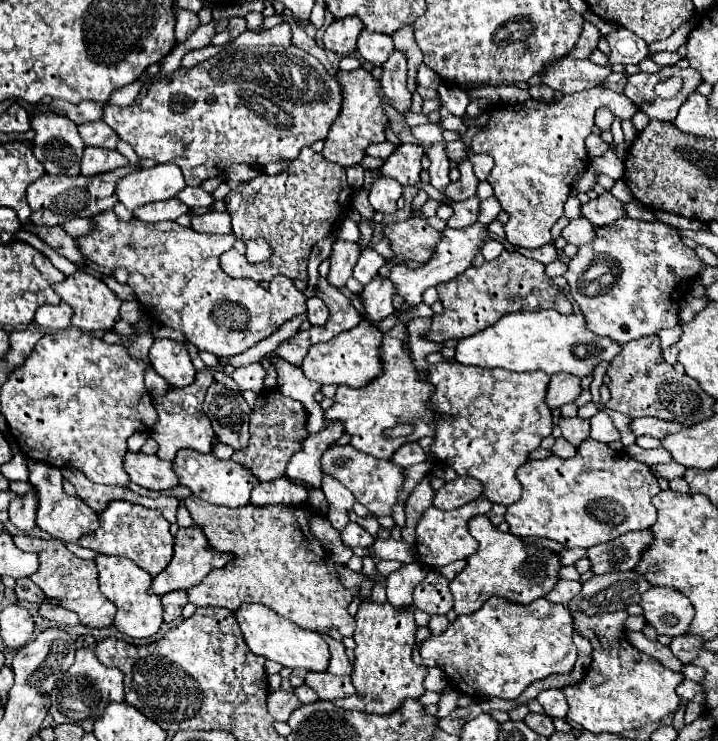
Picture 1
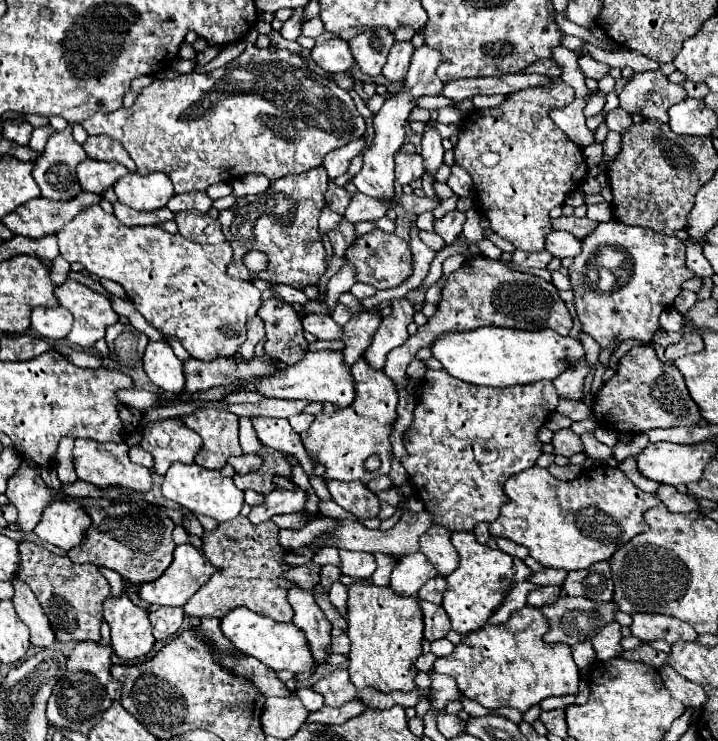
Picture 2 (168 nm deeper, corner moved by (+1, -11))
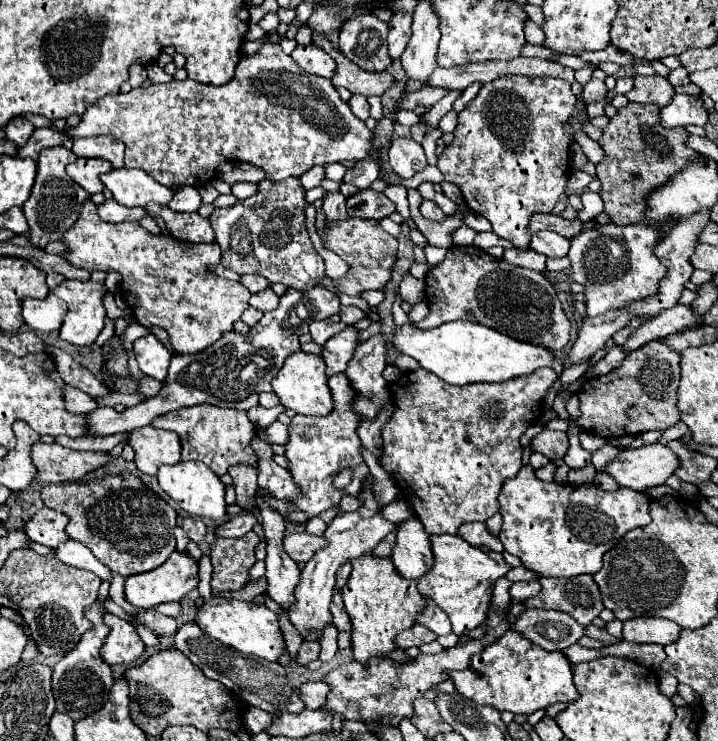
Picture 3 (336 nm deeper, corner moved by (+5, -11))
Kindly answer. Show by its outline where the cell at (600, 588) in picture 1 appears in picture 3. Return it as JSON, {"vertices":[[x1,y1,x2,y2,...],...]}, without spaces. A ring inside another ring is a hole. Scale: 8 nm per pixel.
{"vertices":[[546,609,522,611,512,629,546,651,564,651,574,645,584,631,570,615]]}

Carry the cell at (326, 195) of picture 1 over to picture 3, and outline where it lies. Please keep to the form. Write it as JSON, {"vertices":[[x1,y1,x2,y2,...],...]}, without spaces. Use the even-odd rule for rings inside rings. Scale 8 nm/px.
{"vertices":[[300,177,284,181,264,179,258,185,256,195,238,201,232,207,216,207,210,215,210,223,222,251,220,263,238,275,258,273,270,283,282,283,290,289,304,291,318,285,324,275,324,261,306,231,304,207,306,201,304,189,300,187]]}

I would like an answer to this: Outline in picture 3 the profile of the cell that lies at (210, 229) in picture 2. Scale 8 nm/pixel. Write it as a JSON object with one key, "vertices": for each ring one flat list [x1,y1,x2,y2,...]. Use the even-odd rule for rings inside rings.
{"vertices":[[148,203,144,209,152,219,162,217,168,233,180,241,188,241,188,243,212,243,214,241,208,219,200,217,198,213,178,213,178,211,172,211,168,205,160,205,160,203]]}

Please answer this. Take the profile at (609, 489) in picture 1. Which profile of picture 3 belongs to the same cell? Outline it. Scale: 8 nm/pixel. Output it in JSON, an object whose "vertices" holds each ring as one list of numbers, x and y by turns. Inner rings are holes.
{"vertices":[[530,465,504,483,498,497,504,519,498,533,504,549,516,555,522,565,540,577,594,575,602,567,602,557,630,529,650,523,648,497,632,489,604,491,586,485,558,485,540,481],[598,511,608,517,598,517]]}

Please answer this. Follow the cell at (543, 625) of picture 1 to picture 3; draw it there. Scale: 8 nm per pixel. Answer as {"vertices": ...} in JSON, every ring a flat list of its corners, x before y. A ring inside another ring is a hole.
{"vertices":[[508,629,496,643,474,655,470,667,464,671,448,673,464,697,480,705,496,707,498,711,510,711,514,715,532,715,538,709,546,709,552,703,572,703,580,695,572,683,572,671,568,659,560,651,544,651,534,643,528,643,522,635]]}

